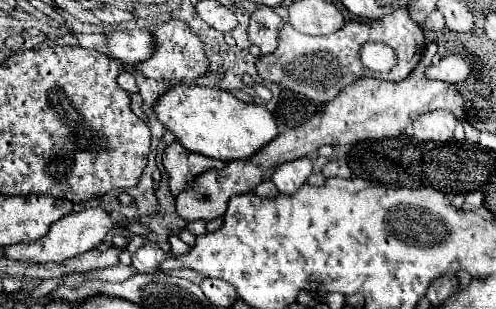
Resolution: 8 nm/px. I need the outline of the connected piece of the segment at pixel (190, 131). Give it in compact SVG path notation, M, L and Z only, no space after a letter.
M177 84L155 102L155 112L163 126L173 132L187 150L223 162L251 158L279 134L271 112L267 112L263 104L243 104L231 92L217 86Z

